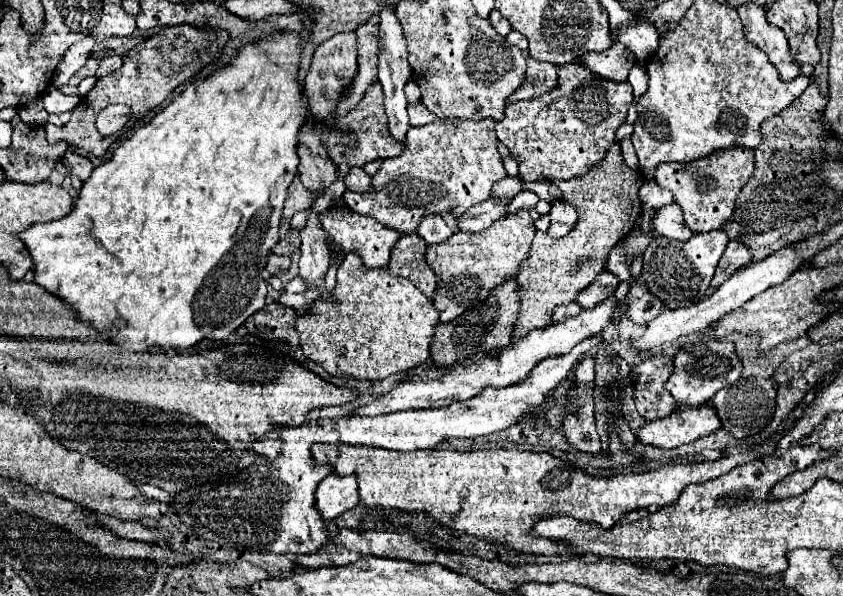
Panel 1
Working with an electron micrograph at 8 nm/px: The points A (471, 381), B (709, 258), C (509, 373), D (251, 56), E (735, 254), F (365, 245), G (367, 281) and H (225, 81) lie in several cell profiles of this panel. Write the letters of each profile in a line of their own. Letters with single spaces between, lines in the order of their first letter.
A C
B
D H
E
F
G

